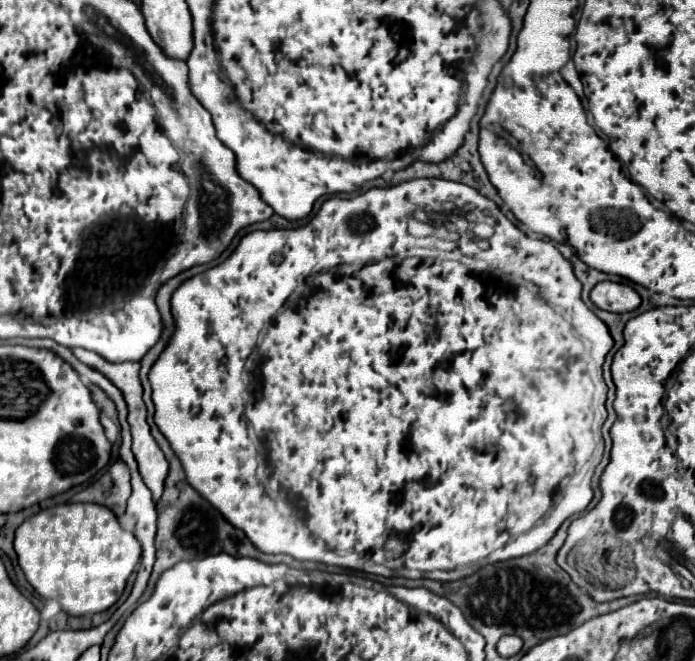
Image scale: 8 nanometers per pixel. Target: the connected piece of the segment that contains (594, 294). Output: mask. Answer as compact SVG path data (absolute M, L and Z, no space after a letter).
M600 281L590 291L590 299L596 307L612 313L626 313L634 311L640 305L640 295L624 283L614 281Z

